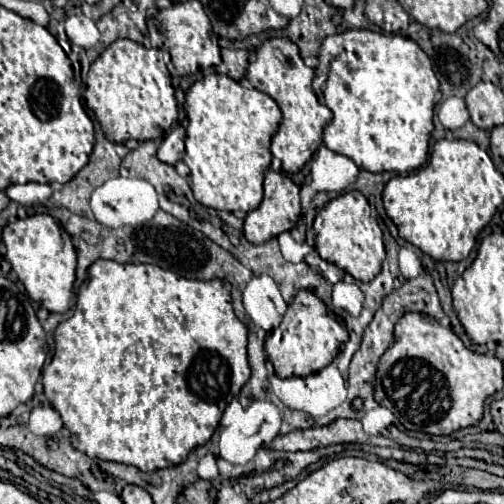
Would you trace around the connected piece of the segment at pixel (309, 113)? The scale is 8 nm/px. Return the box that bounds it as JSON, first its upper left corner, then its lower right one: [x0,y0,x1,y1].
[246,39,332,173]

